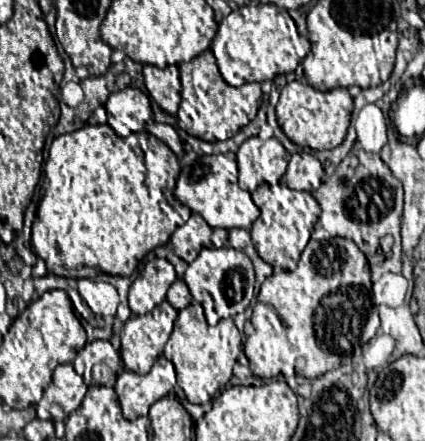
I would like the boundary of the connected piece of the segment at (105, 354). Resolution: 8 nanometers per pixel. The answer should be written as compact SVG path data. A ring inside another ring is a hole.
M93 341L79 351L72 365L87 385L113 387L117 371L121 367L121 355L109 341Z

